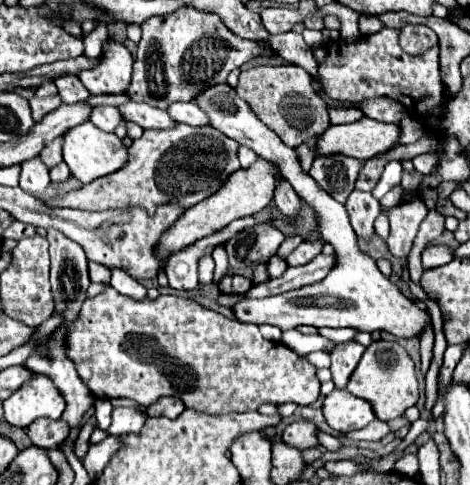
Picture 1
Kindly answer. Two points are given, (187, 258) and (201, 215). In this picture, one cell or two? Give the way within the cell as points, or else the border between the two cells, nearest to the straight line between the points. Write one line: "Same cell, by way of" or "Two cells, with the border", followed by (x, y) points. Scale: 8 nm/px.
Two cells, with the border (164, 263), (174, 253), (178, 253), (178, 251), (185, 249), (188, 245), (192, 245), (198, 239), (213, 235), (224, 229), (232, 221), (241, 219)

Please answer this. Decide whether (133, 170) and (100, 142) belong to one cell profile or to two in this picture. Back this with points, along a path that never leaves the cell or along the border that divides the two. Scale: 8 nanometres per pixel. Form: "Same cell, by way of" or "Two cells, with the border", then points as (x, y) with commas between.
Two cells, with the border (84, 184), (90, 184), (100, 177), (108, 176), (110, 173), (121, 169), (128, 160), (127, 147)

